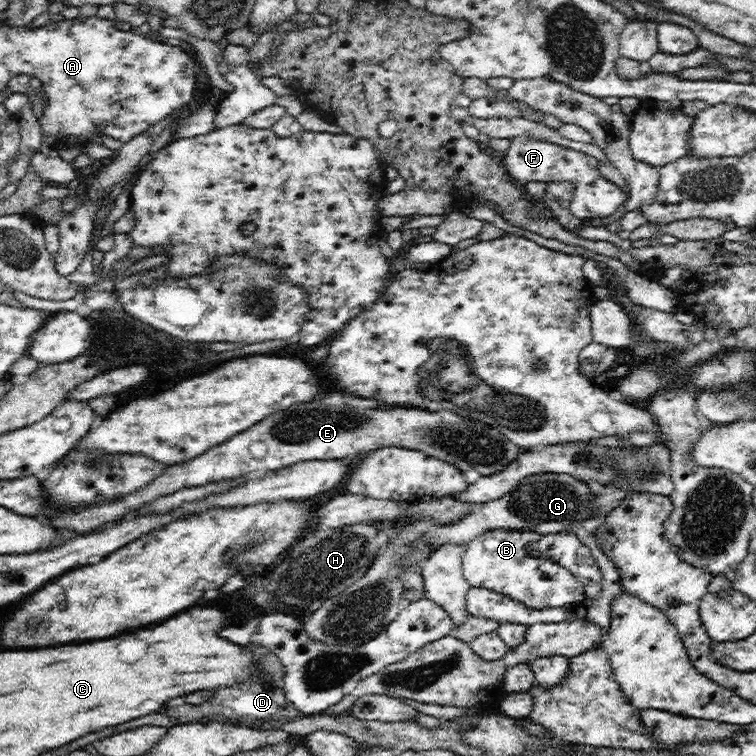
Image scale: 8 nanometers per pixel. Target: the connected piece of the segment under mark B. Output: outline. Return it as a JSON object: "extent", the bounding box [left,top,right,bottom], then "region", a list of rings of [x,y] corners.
{"extent":[463,529,585,610],"region":[[[492,529],[482,532],[466,544],[463,556],[463,575],[472,587],[490,589],[518,602],[528,610],[563,608],[574,603],[583,604],[585,584],[570,570],[558,564],[549,554],[537,554],[532,544],[541,535],[512,529]]]}

